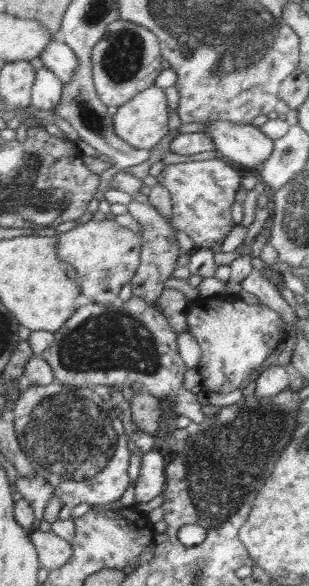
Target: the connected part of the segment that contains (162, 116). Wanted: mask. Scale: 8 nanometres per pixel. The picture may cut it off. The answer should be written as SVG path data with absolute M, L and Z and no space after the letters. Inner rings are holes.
M155 84L118 106L112 116L115 135L131 146L151 150L169 133L167 99Z

